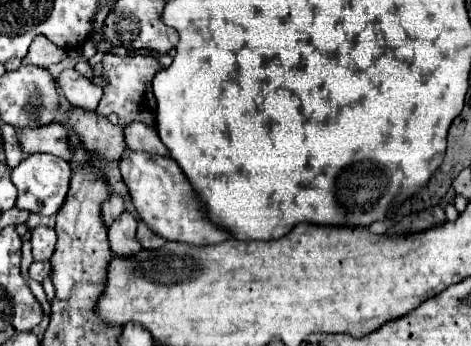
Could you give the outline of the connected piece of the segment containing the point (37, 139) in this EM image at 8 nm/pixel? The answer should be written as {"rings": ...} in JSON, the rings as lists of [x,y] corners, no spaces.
{"rings":[[[52,123],[36,129],[18,129],[22,149],[26,153],[52,153],[66,161],[72,161],[74,153],[68,143],[68,131],[60,123]]]}

